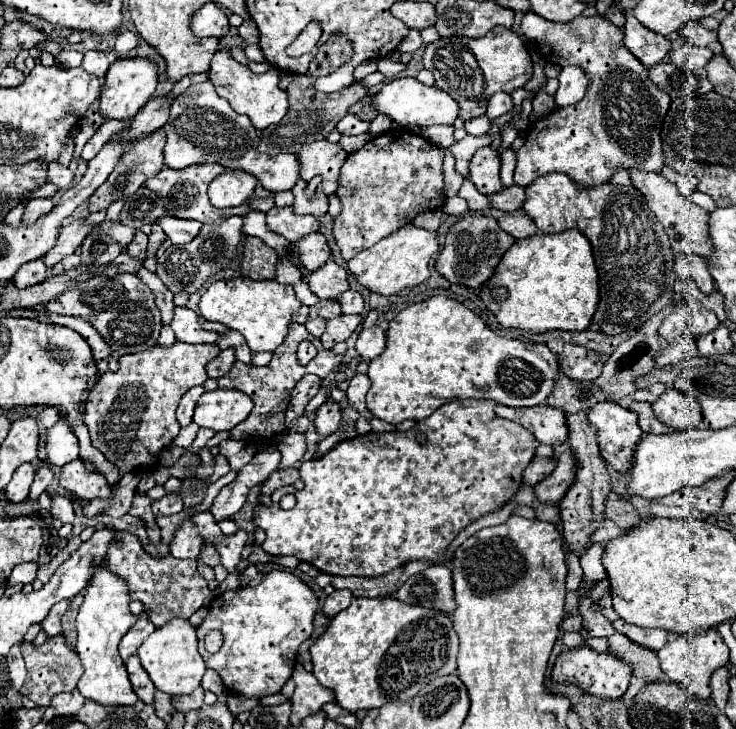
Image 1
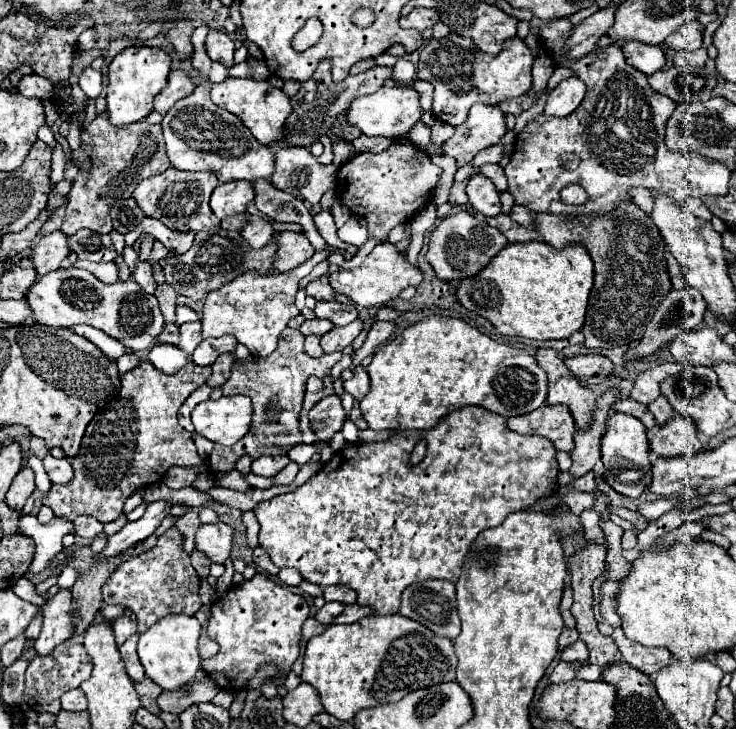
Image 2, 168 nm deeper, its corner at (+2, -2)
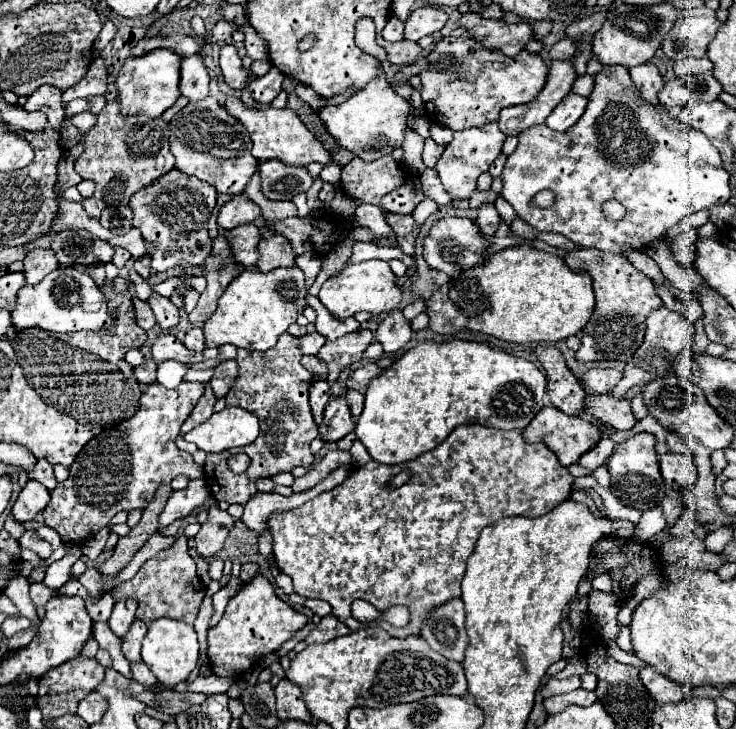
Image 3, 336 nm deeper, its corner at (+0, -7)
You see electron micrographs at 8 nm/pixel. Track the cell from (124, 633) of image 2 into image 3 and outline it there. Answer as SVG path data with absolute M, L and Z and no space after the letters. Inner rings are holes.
M120 600L114 604L114 610L112 610L112 616L108 620L112 632L118 636L118 638L124 638L126 632L130 630L130 624L134 622L134 612L136 612L136 604L134 600Z

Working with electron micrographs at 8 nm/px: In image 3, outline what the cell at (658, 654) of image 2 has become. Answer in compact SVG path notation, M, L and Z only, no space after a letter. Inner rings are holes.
M648 664L640 668L640 680L658 704L678 702L684 698L684 688L680 684L672 684L670 678L662 676L660 672L654 672L654 668L650 668Z

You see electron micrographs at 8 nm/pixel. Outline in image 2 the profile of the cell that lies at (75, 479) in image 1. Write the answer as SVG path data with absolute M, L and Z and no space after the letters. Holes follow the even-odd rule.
M50 453L44 457L44 469L46 469L50 481L52 483L60 483L60 485L70 483L72 481L72 475L74 475L72 465L70 465L70 461L66 457L54 459Z

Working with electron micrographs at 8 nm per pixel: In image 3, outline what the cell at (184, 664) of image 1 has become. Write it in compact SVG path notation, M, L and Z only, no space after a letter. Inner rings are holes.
M158 618L158 620L154 620L154 624L150 624L148 634L146 634L144 642L142 642L142 660L164 688L170 690L176 684L186 682L190 672L196 668L196 662L198 662L196 630L190 624L178 622L174 618Z

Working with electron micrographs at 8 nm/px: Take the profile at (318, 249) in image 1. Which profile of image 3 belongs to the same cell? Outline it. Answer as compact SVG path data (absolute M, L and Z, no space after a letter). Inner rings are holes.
M274 234L270 238L260 240L258 250L260 250L260 260L256 266L260 272L270 272L280 266L294 266L296 264L294 250L290 248L290 242L284 236Z

